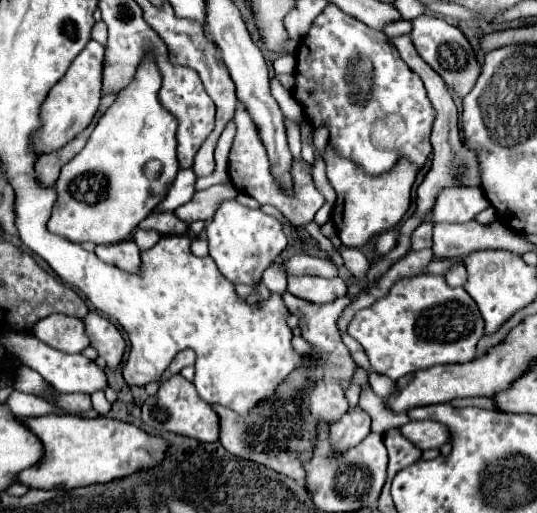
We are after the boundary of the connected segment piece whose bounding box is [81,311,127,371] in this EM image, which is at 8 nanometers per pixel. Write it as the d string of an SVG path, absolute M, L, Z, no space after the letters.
M89 311L81 321L85 325L91 347L95 347L99 357L107 361L107 369L115 371L121 365L123 353L127 349L127 341L123 339L121 331L109 319L101 317L95 311Z

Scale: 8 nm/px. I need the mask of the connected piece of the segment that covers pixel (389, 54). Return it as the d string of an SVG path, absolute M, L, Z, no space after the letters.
M329 3L323 13L315 17L309 33L303 37L303 45L297 51L293 89L297 103L303 105L307 121L313 127L325 127L329 131L329 145L337 149L337 155L361 165L361 169L365 169L365 173L371 177L387 173L387 169L393 169L393 165L397 165L401 159L411 161L417 171L421 171L431 155L429 133L433 123L433 107L427 99L421 77L405 65L383 31L369 29L365 23L349 17L333 3Z

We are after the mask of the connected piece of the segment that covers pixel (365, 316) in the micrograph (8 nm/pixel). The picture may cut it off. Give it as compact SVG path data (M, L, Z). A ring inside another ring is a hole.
M417 275L397 281L385 297L375 301L375 305L357 311L347 333L363 345L373 373L381 373L397 381L403 375L429 369L433 365L471 361L475 357L477 341L485 335L485 321L477 303L463 287L449 287L441 275Z

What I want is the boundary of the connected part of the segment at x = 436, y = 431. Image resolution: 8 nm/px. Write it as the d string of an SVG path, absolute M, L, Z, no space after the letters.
M409 421L399 429L401 435L407 437L407 441L413 441L419 449L439 449L449 441L447 429L437 421Z

